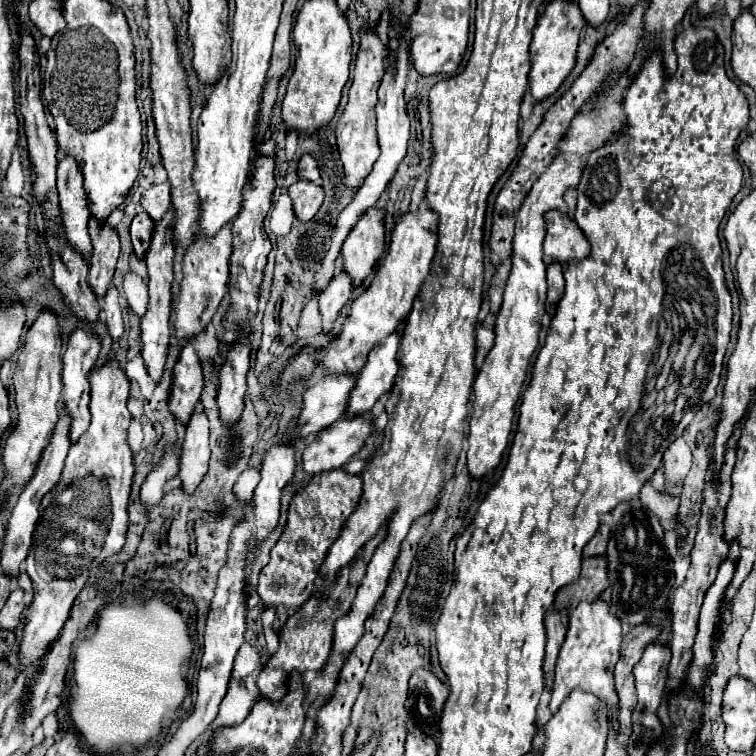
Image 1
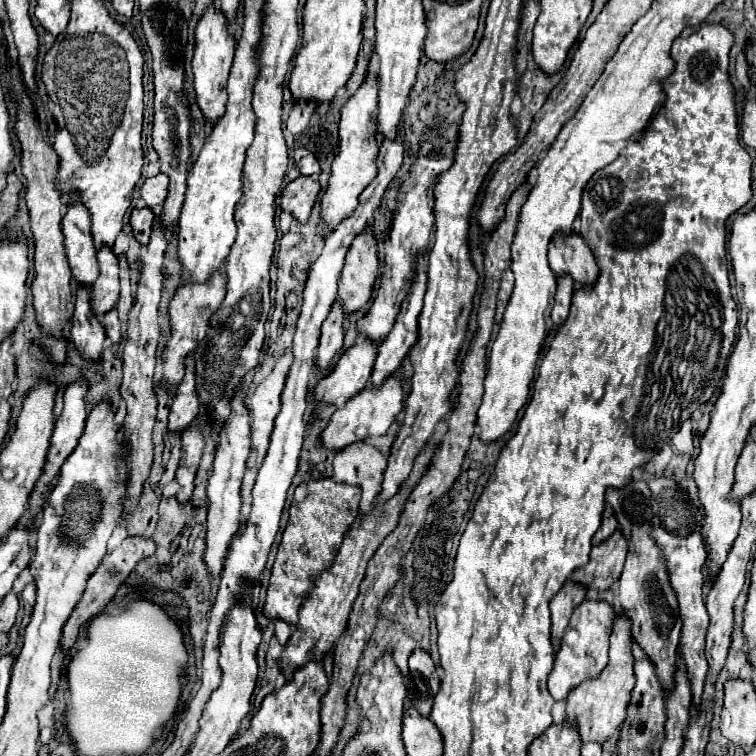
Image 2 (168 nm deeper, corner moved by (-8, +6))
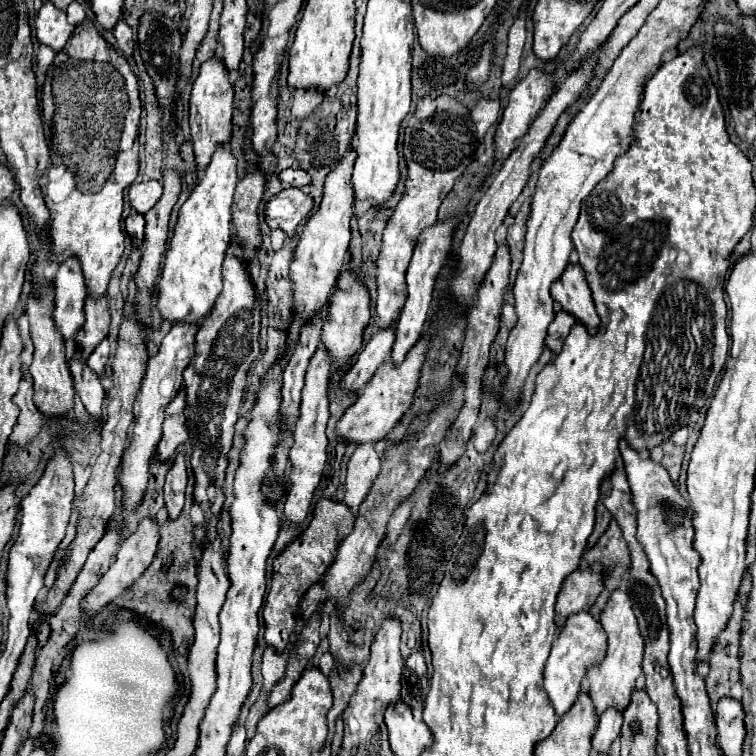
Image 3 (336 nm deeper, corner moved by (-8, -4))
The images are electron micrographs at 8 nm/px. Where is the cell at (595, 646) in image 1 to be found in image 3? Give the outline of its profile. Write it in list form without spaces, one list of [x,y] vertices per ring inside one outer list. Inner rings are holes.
[[[578,612],[566,618],[556,642],[552,644],[552,650],[544,668],[544,688],[554,704],[556,716],[562,716],[564,712],[568,712],[568,708],[574,704],[576,696],[580,694],[580,682],[586,670],[592,664],[600,662],[604,658],[604,652],[606,652],[606,636],[598,620],[594,620],[588,612]]]

